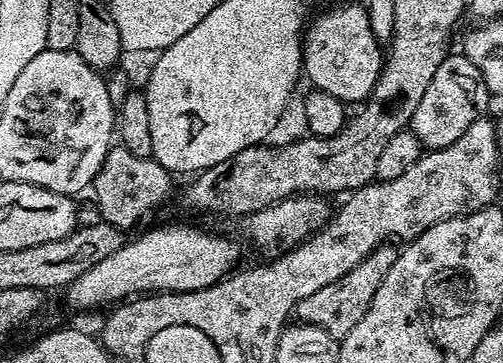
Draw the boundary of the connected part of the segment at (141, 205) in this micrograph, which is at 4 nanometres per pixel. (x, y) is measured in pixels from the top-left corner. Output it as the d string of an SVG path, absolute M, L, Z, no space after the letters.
M112 145L93 184L95 199L99 202L98 218L120 229L137 226L154 207L166 201L171 191L171 175L172 172L162 167L158 159L133 157L129 149Z

